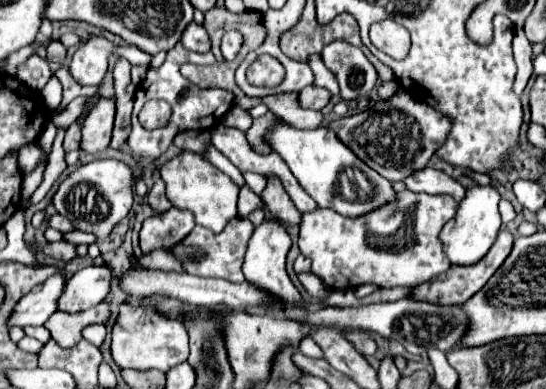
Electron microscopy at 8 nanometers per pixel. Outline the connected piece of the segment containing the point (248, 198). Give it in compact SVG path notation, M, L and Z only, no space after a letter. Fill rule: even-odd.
M244 185L244 187L240 189L240 197L238 197L238 213L240 213L242 217L246 217L250 211L254 211L254 209L260 207L260 205L262 205L262 199L256 197L256 195L252 193L252 189Z

